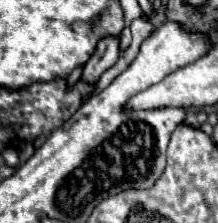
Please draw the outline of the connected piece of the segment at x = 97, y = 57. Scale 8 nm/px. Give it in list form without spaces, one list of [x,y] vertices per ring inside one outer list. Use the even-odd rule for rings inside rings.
[[[108,35],[104,39],[98,41],[96,51],[92,53],[92,57],[88,59],[82,79],[88,83],[94,83],[106,69],[110,69],[120,53],[120,35]]]

